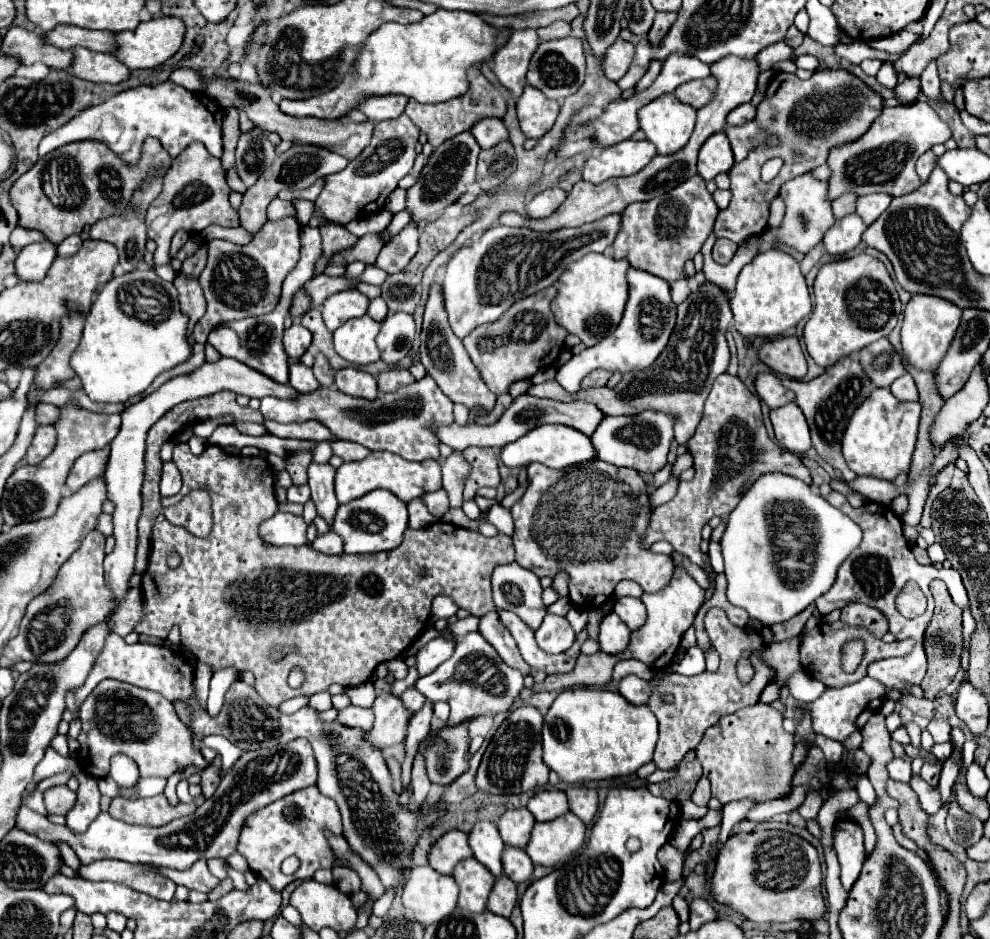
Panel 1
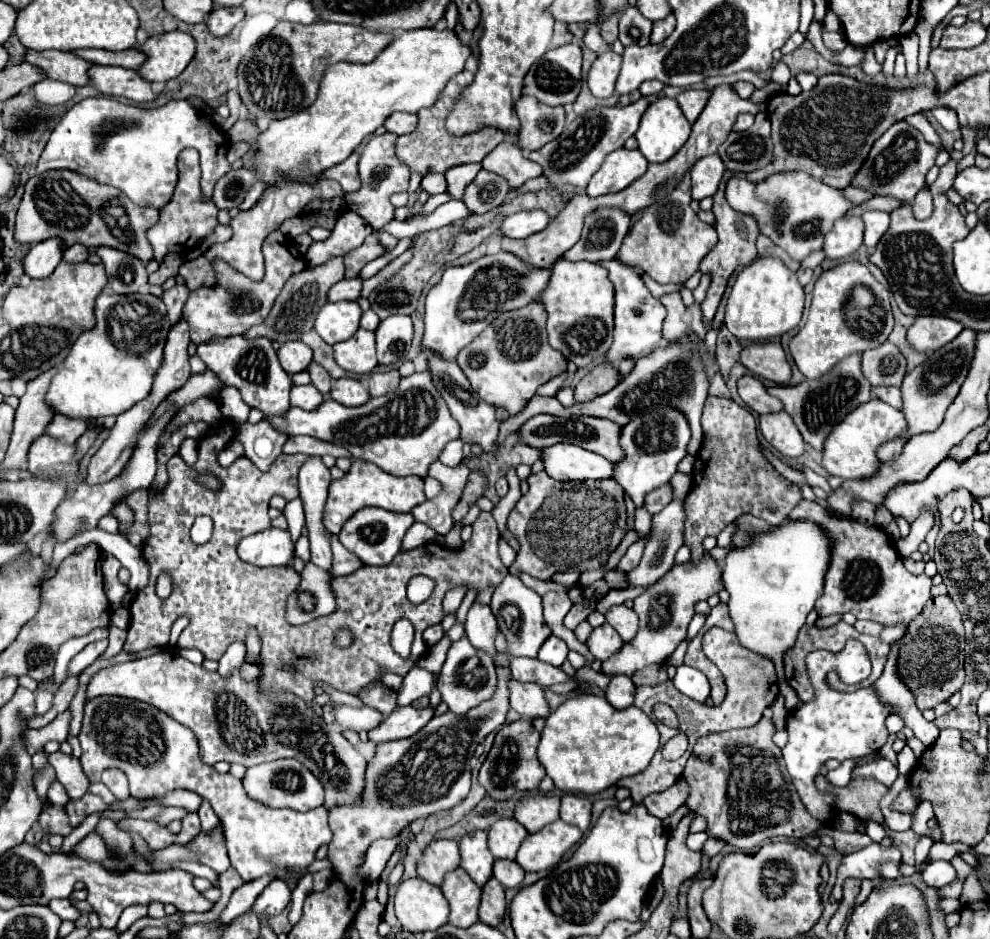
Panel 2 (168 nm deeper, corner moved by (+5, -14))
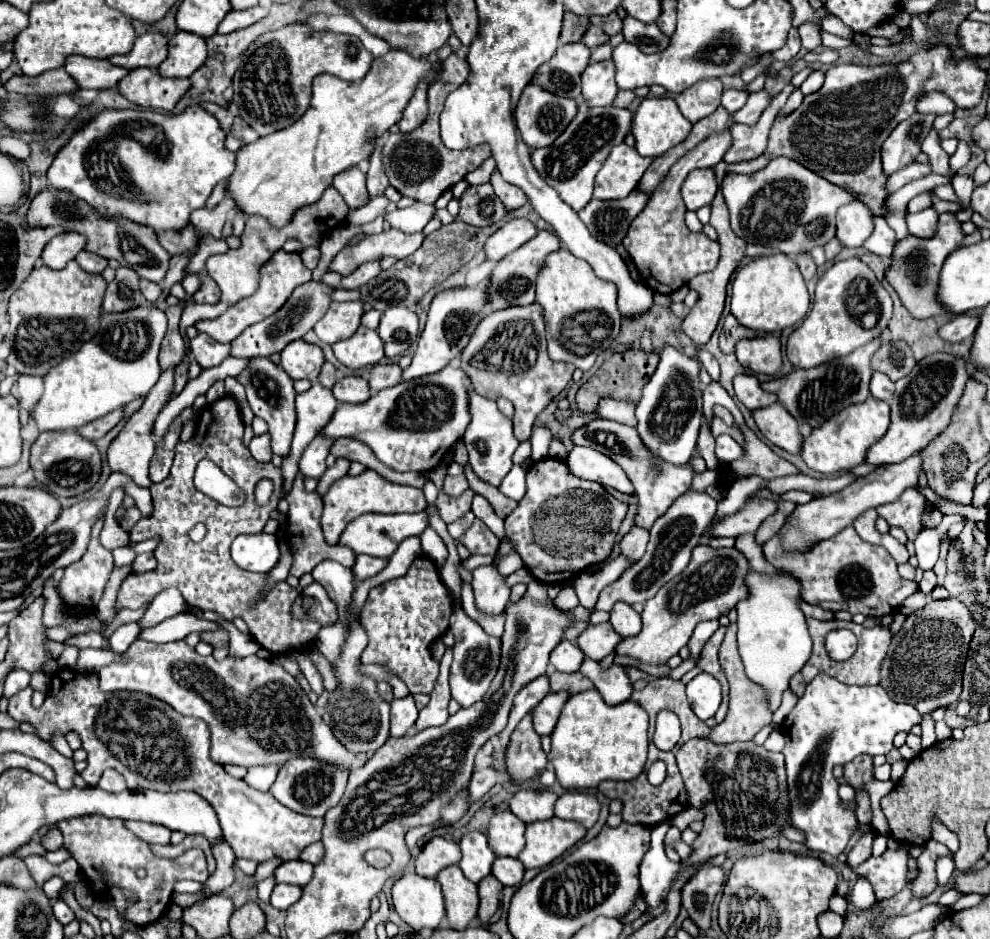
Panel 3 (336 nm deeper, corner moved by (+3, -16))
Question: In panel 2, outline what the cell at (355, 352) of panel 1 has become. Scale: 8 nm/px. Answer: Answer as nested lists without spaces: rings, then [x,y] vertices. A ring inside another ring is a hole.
[[[358,328],[358,332],[334,344],[334,358],[340,368],[354,374],[370,374],[376,368],[376,348],[374,348],[374,332]]]

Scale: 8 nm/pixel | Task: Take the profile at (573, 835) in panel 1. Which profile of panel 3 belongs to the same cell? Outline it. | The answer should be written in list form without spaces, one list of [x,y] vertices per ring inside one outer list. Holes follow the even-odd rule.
[[[546,820],[526,824],[526,846],[518,854],[524,868],[544,868],[578,840],[586,836],[586,828],[570,820]]]

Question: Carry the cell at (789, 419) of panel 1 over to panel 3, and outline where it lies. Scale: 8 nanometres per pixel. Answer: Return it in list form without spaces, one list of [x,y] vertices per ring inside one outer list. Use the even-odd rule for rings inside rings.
[[[780,402],[770,404],[766,408],[758,408],[752,412],[754,422],[758,426],[758,430],[778,448],[784,448],[786,452],[798,454],[800,446],[802,446],[802,436],[798,432],[798,424],[796,420],[790,416],[790,412],[786,412],[786,408],[782,408]]]

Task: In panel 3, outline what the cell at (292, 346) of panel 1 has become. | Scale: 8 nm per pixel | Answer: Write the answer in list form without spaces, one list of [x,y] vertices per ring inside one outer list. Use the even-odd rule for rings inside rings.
[[[296,340],[282,350],[280,366],[292,380],[306,378],[314,382],[318,378],[322,364],[324,364],[324,354],[322,354],[322,348],[316,344]]]

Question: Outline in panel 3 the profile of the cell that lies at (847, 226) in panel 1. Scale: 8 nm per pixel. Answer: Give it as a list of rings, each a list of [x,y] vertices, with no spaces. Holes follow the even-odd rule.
[[[852,200],[850,204],[842,206],[836,214],[836,226],[838,226],[838,240],[846,248],[858,248],[864,244],[864,240],[872,234],[874,214],[866,204],[860,200]]]

